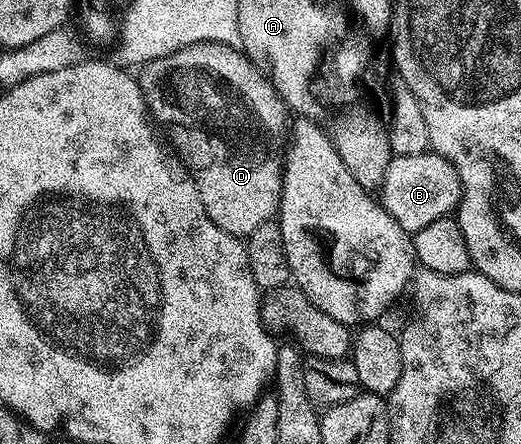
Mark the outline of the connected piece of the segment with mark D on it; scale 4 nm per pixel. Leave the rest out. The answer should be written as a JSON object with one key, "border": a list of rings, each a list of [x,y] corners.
{"border":[[[208,40],[204,44],[185,46],[165,58],[151,60],[148,64],[142,65],[140,72],[143,73],[138,73],[137,76],[139,89],[143,94],[143,101],[149,109],[150,115],[155,120],[160,118],[160,116],[209,116],[211,119],[211,132],[215,132],[215,136],[211,136],[211,140],[215,140],[215,148],[219,148],[219,152],[223,152],[223,156],[227,156],[227,160],[223,160],[223,164],[215,164],[215,168],[211,168],[211,176],[207,176],[207,180],[203,180],[203,195],[200,198],[209,214],[209,218],[213,222],[217,222],[217,226],[221,226],[221,230],[225,230],[225,234],[233,234],[240,238],[246,238],[256,232],[257,226],[261,226],[265,221],[275,220],[279,211],[279,199],[283,193],[285,153],[289,148],[289,120],[287,124],[289,109],[284,104],[283,99],[279,97],[277,90],[271,85],[271,81],[265,73],[239,48],[234,48],[228,44],[209,42]]]}

